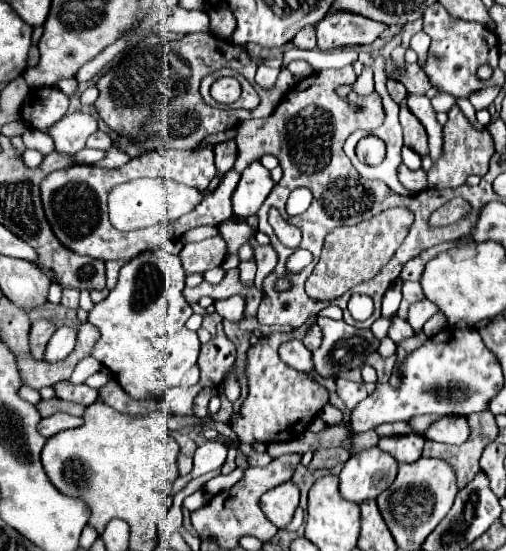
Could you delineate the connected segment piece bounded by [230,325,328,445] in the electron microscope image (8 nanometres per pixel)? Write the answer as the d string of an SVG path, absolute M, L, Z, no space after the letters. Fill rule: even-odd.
M306 325L292 333L272 333L270 337L258 341L246 353L246 381L248 381L248 397L244 399L238 413L230 417L230 427L236 433L240 443L280 443L296 439L302 435L312 419L324 409L328 403L328 389L322 387L312 377L290 369L278 357L280 343L288 339L304 339Z

